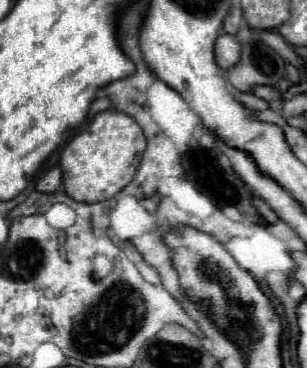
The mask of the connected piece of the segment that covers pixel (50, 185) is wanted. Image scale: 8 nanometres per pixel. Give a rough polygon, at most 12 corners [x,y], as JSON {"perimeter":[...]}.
{"perimeter":[[54,167],[38,181],[38,191],[54,193],[62,185],[62,169]]}

